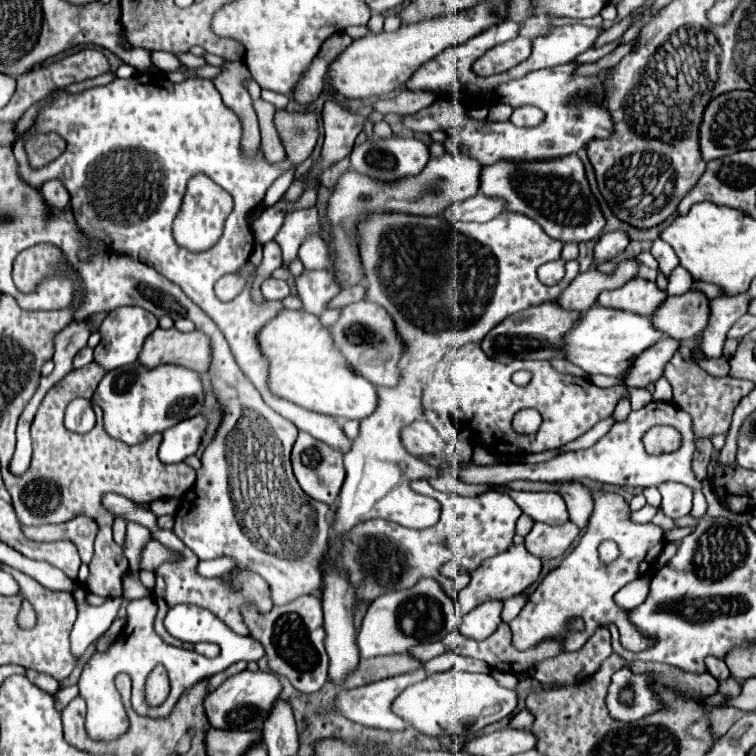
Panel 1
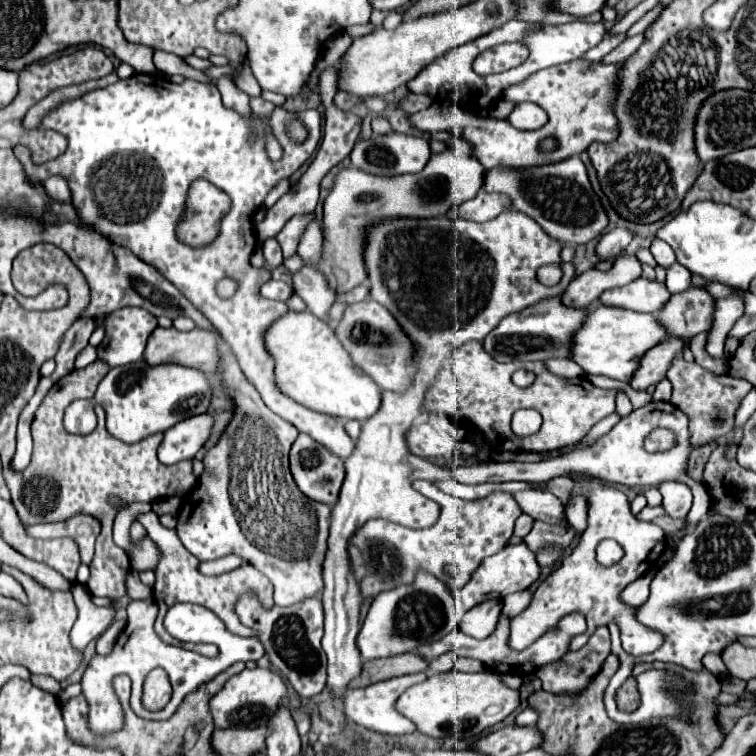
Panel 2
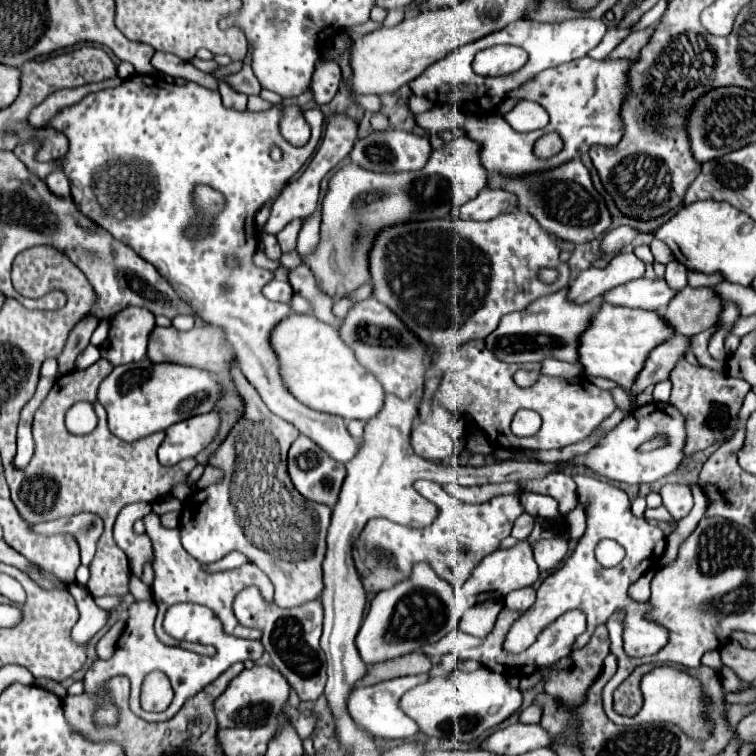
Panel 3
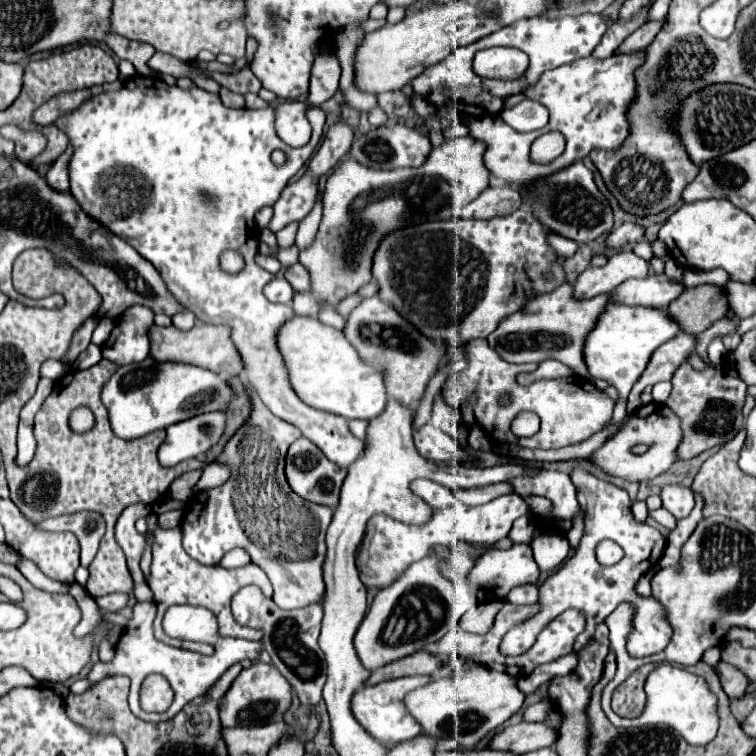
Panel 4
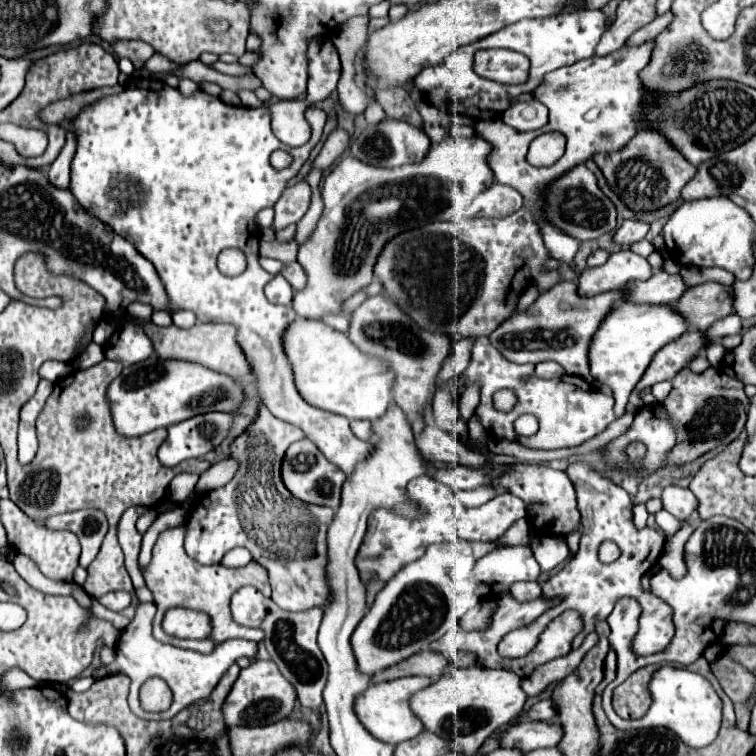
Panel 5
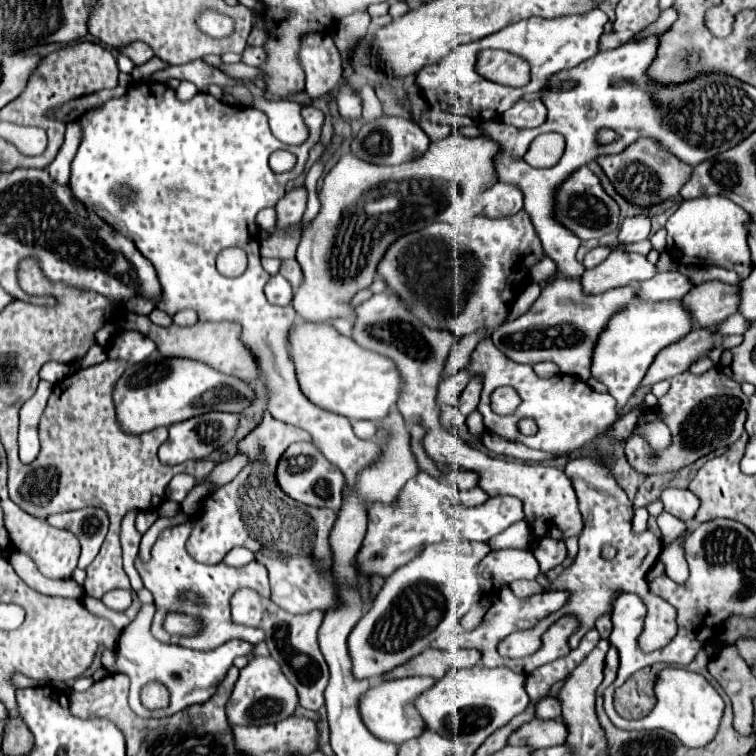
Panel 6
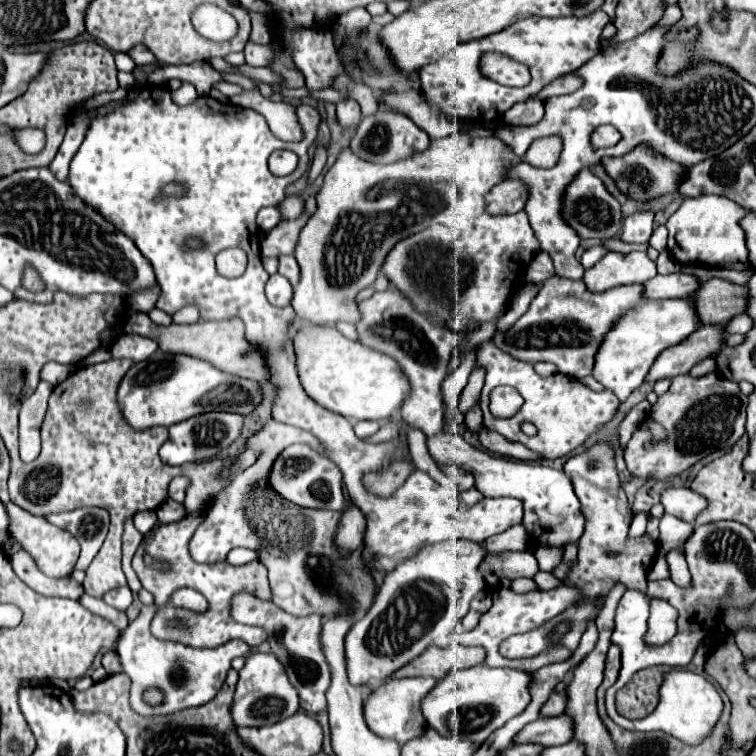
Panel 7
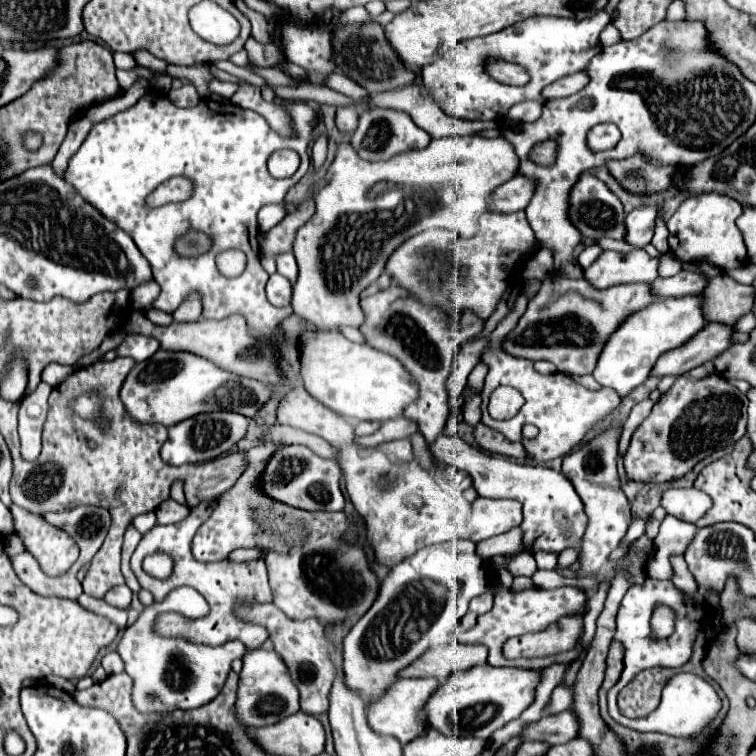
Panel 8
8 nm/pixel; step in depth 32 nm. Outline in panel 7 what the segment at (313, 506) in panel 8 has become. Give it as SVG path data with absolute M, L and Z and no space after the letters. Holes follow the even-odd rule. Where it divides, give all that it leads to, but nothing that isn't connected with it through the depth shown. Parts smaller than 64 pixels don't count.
M292 444L288 446L278 458L272 468L270 476L272 488L288 498L290 502L306 508L328 508L328 510L342 510L344 508L344 496L342 496L342 472L322 456L320 452L312 450L306 444Z

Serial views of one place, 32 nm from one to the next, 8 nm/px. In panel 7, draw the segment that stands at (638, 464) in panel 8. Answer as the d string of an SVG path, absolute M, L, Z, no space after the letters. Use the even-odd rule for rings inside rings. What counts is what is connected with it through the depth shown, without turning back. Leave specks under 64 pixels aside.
M718 370L702 378L694 378L690 374L674 376L670 390L652 406L652 416L664 424L670 436L664 444L652 444L652 440L648 440L648 432L638 428L624 450L628 470L640 478L666 478L670 474L684 472L694 462L708 456L712 448L722 450L730 444L730 438L740 438L746 432L746 406L748 396L740 392L736 382L728 380Z

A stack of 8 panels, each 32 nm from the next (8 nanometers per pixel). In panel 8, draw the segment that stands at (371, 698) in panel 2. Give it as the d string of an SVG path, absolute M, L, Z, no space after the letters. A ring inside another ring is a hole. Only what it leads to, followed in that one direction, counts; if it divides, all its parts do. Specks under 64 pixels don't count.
M400 678L400 680L396 680L380 696L380 700L372 700L366 706L366 716L368 716L370 728L376 734L394 736L396 740L400 740L400 744L408 744L410 740L424 736L424 732L428 730L428 720L424 716L424 700L428 700L432 690L436 690L438 686L440 686L440 682L436 678Z

